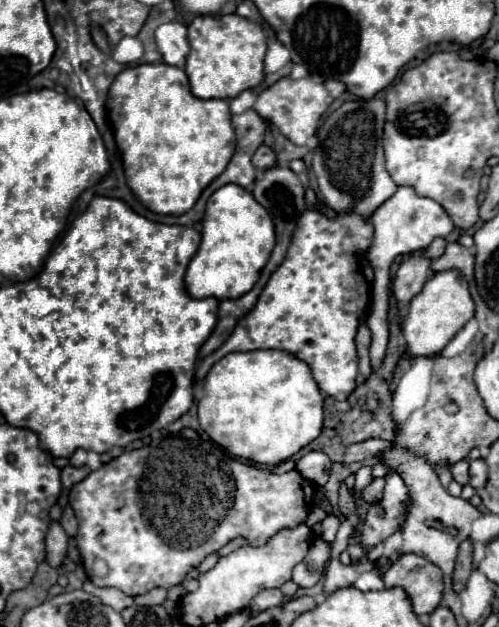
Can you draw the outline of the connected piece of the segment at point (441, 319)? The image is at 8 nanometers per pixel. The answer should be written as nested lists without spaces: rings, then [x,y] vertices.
[[[441,271],[435,273],[419,295],[409,303],[407,317],[403,321],[403,335],[407,339],[407,353],[411,355],[439,355],[445,345],[457,335],[457,331],[475,315],[475,303],[469,293],[469,285],[461,271]]]

